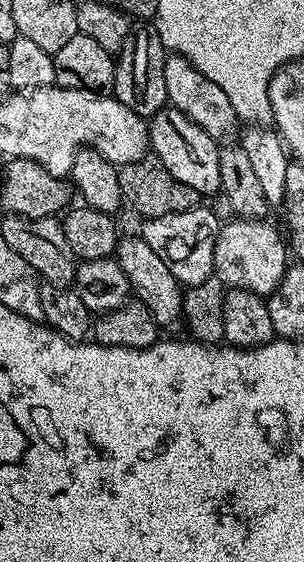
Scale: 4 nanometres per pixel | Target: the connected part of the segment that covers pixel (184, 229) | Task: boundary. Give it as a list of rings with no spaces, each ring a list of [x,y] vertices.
[[[198,207],[191,211],[175,211],[175,215],[159,215],[148,218],[139,229],[139,235],[155,250],[155,255],[167,263],[167,271],[175,275],[175,279],[183,287],[203,283],[214,276],[213,260],[215,259],[215,243],[221,230],[222,222],[206,207]]]

